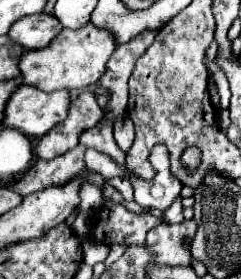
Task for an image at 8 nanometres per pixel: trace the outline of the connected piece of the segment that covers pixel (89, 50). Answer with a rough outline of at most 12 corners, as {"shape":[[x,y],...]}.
{"shape":[[91,22],[21,54],[21,84],[43,92],[97,84],[115,52]]}

